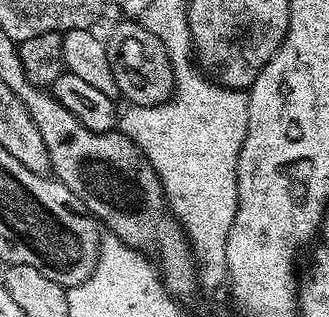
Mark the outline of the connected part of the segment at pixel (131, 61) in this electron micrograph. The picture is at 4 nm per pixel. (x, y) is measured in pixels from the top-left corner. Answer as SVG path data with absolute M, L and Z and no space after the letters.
M125 19L122 22L122 25L115 26L113 34L107 37L111 71L114 73L118 94L122 98L125 96L129 100L130 106L164 105L173 96L173 64L171 59L167 59L167 51L163 47L163 43L136 20Z

